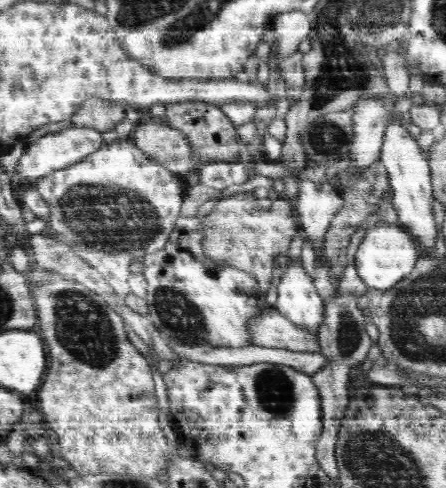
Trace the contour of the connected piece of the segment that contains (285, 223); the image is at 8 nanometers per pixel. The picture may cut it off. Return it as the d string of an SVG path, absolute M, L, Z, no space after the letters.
M252 192L234 194L228 198L219 198L219 204L213 208L212 212L207 215L208 218L205 219L205 222L209 222L209 226L207 226L207 230L204 232L205 238L203 238L203 242L201 242L201 245L205 248L205 254L207 254L209 258L213 258L213 260L223 260L225 264L233 266L233 268L229 269L235 269L239 273L245 273L248 274L249 277L253 277L253 279L255 279L254 282L256 282L256 288L261 286L261 290L263 290L263 292L267 292L267 290L269 290L269 284L271 284L271 280L273 278L273 258L275 258L275 256L279 256L279 254L287 254L287 250L289 250L292 239L298 232L296 229L296 222L293 222L293 216L291 216L291 214L295 212L293 205L286 199L277 199L277 201L279 202L279 212L261 212L261 208L258 206L258 199L252 194Z

